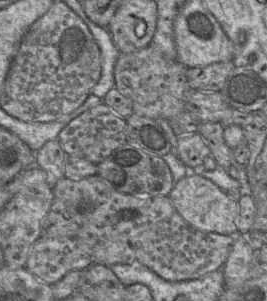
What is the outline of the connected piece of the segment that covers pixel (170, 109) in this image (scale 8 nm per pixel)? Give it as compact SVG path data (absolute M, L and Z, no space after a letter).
M150 44L138 51L119 55L114 67L115 88L132 101L134 114L154 120L171 120L187 110L188 92L191 90L186 76L187 69Z

